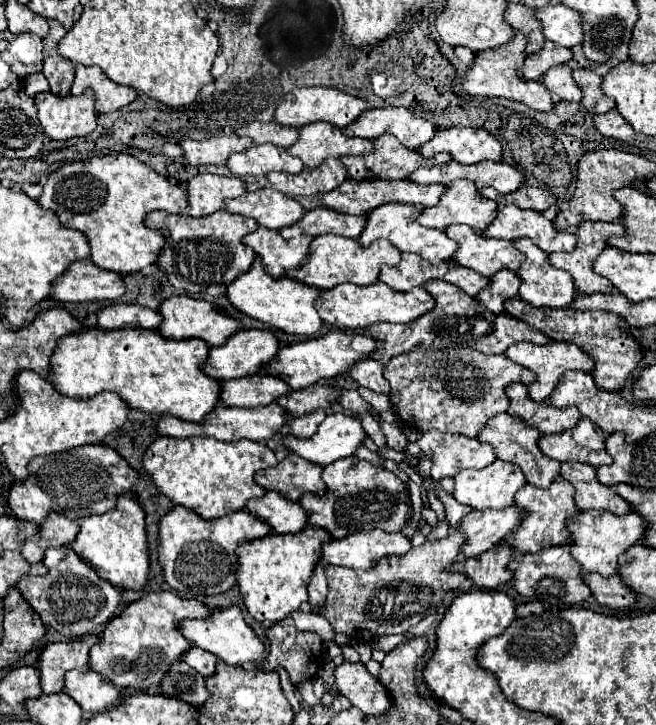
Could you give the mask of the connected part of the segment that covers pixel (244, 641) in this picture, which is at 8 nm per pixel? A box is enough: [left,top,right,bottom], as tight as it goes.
[178,607,266,667]

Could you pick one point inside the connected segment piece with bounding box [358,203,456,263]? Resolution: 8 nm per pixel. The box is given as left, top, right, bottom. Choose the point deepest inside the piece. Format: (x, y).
(396, 222)

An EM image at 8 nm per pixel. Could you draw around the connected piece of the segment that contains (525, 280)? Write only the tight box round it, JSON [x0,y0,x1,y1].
[514,239,574,309]

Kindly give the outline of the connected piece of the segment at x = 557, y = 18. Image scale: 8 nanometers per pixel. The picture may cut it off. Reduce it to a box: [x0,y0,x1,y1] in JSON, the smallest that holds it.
[536,5,582,49]

